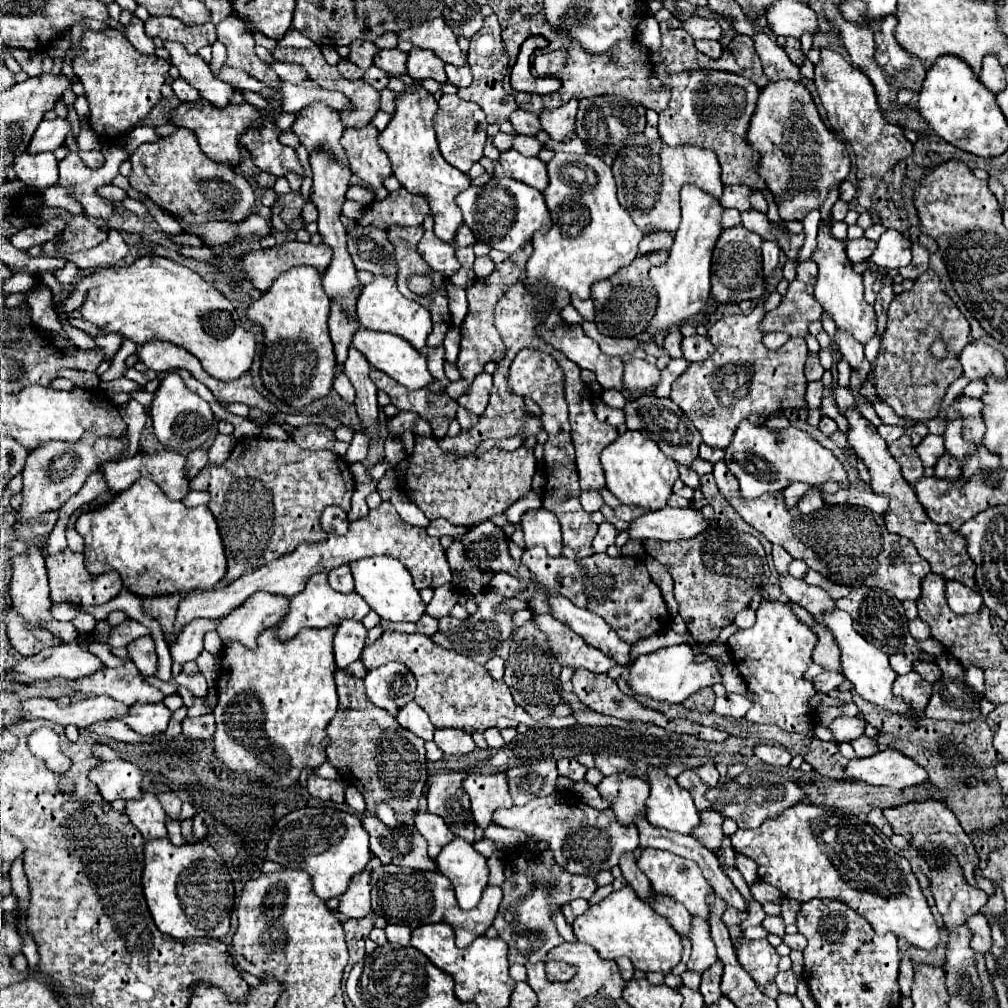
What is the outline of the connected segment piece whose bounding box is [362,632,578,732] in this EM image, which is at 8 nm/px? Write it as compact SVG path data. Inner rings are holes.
M384 632L370 648L362 650L362 662L368 670L392 660L406 664L408 670L412 670L412 674L416 676L418 688L414 700L418 706L422 706L428 712L436 728L460 728L464 732L472 732L472 730L484 732L486 728L496 724L498 716L508 716L518 724L526 724L531 729L537 727L562 729L578 724L571 715L567 717L551 715L539 724L534 722L530 714L514 702L510 688L506 686L504 680L494 680L482 664L476 664L474 660L456 654L452 650L444 650L424 634Z

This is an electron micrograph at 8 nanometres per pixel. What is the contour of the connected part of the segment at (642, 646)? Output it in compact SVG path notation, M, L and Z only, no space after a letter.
M668 630L668 634L656 634L656 636L650 636L650 638L644 638L636 644L632 644L632 650L630 650L630 660L636 660L640 654L648 654L648 652L656 652L664 646L672 646L672 644L682 644L682 642L692 642L692 636L686 632L686 634L674 634L672 630Z

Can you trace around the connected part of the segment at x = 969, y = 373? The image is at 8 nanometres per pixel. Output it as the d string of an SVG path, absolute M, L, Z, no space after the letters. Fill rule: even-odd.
M970 342L960 354L960 362L964 368L964 376L972 380L986 380L994 376L996 380L1004 380L1006 376L1006 358L988 346L986 342Z

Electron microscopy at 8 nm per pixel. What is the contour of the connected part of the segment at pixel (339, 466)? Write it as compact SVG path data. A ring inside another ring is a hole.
M292 436L286 440L276 438L240 438L224 464L204 466L192 480L192 490L208 490L210 504L228 558L228 572L218 586L226 586L232 580L240 578L244 572L252 572L266 562L280 558L284 552L292 552L300 542L320 542L328 534L320 526L320 514L326 506L340 506L342 510L350 510L350 496L354 490L354 478L344 458L336 456L330 450L302 450Z

